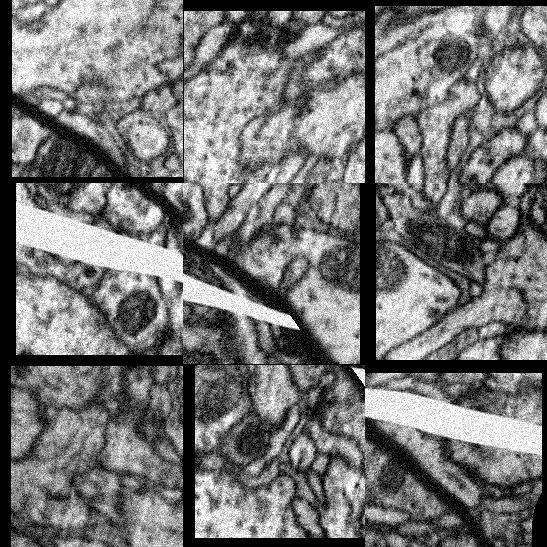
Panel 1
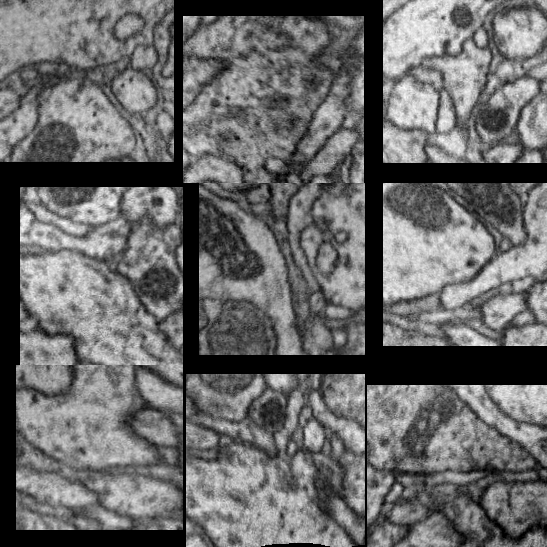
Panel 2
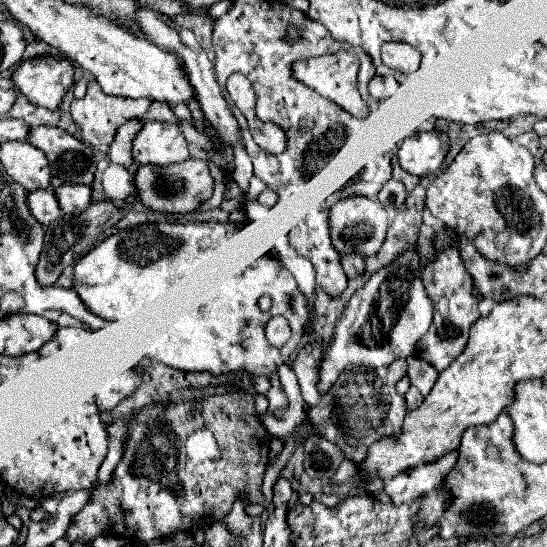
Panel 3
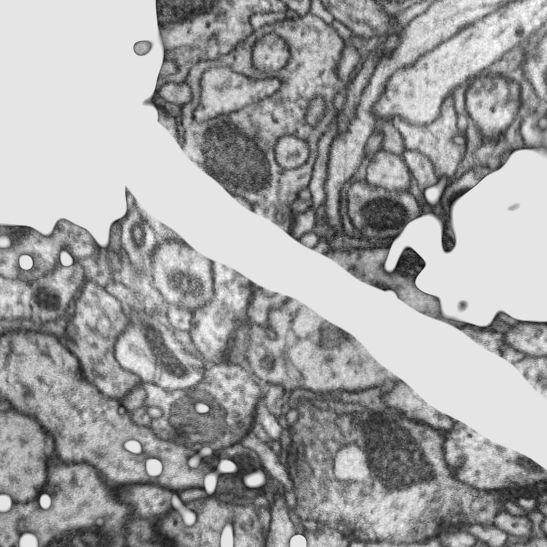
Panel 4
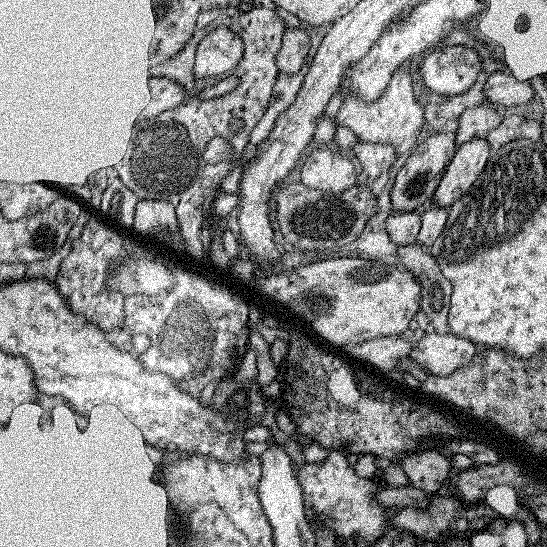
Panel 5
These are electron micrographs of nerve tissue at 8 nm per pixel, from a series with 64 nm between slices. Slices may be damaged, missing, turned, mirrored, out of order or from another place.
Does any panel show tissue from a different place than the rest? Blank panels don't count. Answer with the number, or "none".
none

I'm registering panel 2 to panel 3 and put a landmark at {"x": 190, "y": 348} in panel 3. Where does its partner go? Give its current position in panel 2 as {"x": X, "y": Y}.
{"x": 406, "y": 278}

